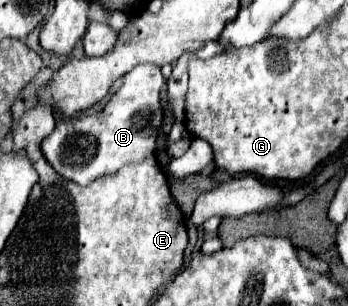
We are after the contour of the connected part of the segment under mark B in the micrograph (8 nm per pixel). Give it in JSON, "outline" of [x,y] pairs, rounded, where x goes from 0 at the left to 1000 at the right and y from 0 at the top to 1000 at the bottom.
{"outline":[[[397,212],[362,252],[351,284],[322,310],[293,363],[178,389],[161,422],[121,461],[121,500],[184,585],[253,605],[270,585],[322,572],[368,533],[414,526],[443,507],[454,422],[466,402],[460,291],[477,258],[448,212]]]}

